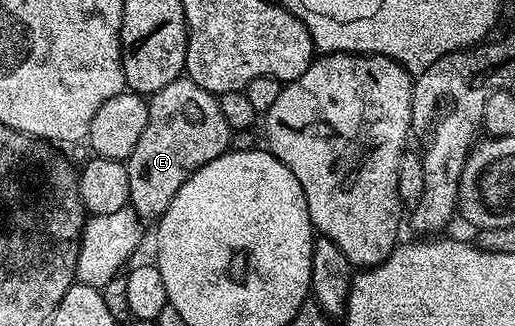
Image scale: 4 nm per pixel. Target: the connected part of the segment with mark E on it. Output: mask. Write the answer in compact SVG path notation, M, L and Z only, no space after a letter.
M181 78L170 82L170 86L162 86L162 90L152 93L148 100L148 117L146 130L142 130L142 138L138 138L138 146L134 146L134 154L126 161L130 174L129 205L140 215L141 221L159 221L166 214L174 194L202 166L206 166L214 158L229 151L228 144L234 139L232 127L222 118L219 99L213 93L198 86L193 80Z

